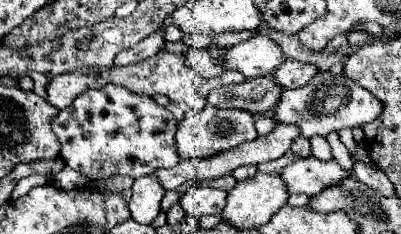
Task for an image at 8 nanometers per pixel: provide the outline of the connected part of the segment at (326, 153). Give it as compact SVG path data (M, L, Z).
M312 138L312 156L320 160L332 160L332 150L326 142L326 138Z

